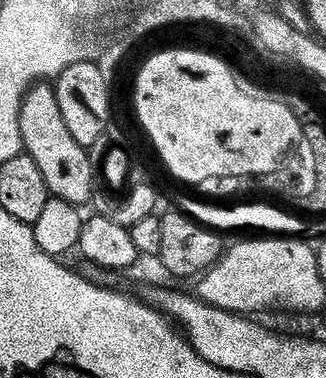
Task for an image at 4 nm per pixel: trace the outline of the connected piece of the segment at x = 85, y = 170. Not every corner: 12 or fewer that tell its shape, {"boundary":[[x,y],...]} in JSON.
{"boundary":[[51,84],[24,92],[18,127],[49,194],[77,207],[94,192],[86,146]]}

